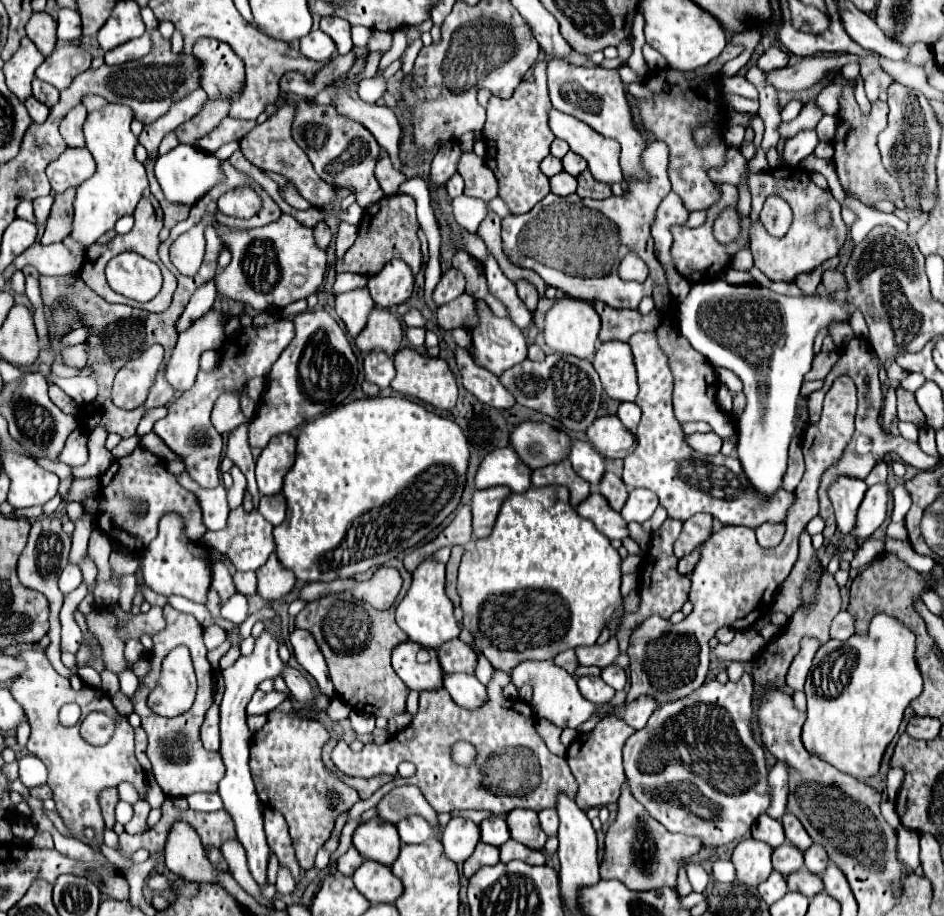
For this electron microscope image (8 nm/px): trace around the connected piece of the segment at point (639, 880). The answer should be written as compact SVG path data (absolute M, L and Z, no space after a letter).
M624 783L620 791L620 799L618 799L618 815L616 815L616 821L606 831L604 845L606 845L604 859L600 863L602 877L614 877L632 891L652 891L652 889L662 889L662 887L676 889L676 857L690 857L694 851L700 851L702 841L698 837L690 837L684 833L666 831L664 825L660 825L656 819L650 819L644 805L634 799L634 795L630 793L630 787Z

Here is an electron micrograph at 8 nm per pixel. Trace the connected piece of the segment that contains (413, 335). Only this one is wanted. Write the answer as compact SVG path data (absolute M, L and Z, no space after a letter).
M408 327L406 329L406 339L410 341L412 347L424 347L424 329L418 329L418 327Z

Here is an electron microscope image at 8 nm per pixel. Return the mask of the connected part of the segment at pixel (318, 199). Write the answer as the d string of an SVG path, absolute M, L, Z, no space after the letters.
M286 103L284 107L278 109L278 113L276 113L274 117L266 119L262 125L256 125L248 135L244 135L244 139L240 141L240 149L242 149L244 157L246 157L250 163L254 163L256 167L260 167L260 169L264 169L264 171L274 171L274 173L286 175L286 177L298 187L300 195L302 195L304 199L308 199L312 205L316 205L316 207L326 207L328 203L334 201L336 189L334 189L332 185L324 183L324 181L316 175L316 171L314 171L310 159L306 157L306 153L294 143L294 139L292 139L292 135L290 135L292 119L294 119L294 117L296 117L296 105Z

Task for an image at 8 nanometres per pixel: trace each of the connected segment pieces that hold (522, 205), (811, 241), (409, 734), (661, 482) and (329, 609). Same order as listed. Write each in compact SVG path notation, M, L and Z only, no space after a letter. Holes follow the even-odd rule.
M544 61L536 63L534 67L534 83L518 85L510 99L490 97L486 107L488 119L482 131L486 141L486 165L496 165L492 171L500 185L500 197L516 215L530 211L550 193L549 178L538 167L540 161L550 153L550 143L554 141L554 133L548 127L550 107Z
M728 147L726 149L726 161L720 167L714 167L708 171L710 179L714 183L730 183L730 185L740 185L742 179L748 179L748 189L752 195L752 213L750 219L754 221L754 229L750 231L752 235L752 255L754 255L754 265L770 279L770 281L784 281L784 283L792 283L800 273L810 273L812 269L820 267L826 259L836 257L838 249L844 245L846 241L846 225L840 217L840 203L824 189L820 189L818 185L814 185L814 181L810 179L808 173L804 173L802 169L792 169L790 167L781 166L776 171L762 171L762 173L750 173L746 167L746 159L742 157L742 153L736 147ZM770 195L780 195L788 201L788 205L794 211L794 223L790 227L790 231L782 237L776 239L772 235L768 235L764 231L762 225L758 225L758 213L762 210L762 201ZM816 207L826 207L832 213L834 225L830 229L820 229L814 225L814 211Z
M494 671L488 687L488 699L482 707L468 711L458 707L446 689L422 691L420 707L412 723L400 733L392 735L386 743L376 745L366 743L360 753L354 753L344 739L332 751L332 763L338 771L346 775L364 775L372 777L378 773L394 775L394 781L380 787L370 799L358 801L350 811L348 819L358 819L364 811L376 807L376 803L396 785L416 785L426 801L436 813L454 811L454 809L476 809L490 813L508 813L516 807L526 807L532 811L542 811L556 805L558 791L566 795L576 795L576 781L570 773L566 759L550 753L544 739L536 731L536 717L528 703L522 699L504 697L504 687L510 683L508 673ZM458 741L468 741L476 747L476 759L472 765L456 765L452 759L452 747ZM402 761L416 765L416 775L402 779L396 773L396 767Z
M634 333L628 341L638 371L640 391L634 403L642 409L642 421L636 431L636 449L624 459L624 483L628 487L644 487L658 495L660 505L668 511L668 517L686 521L690 515L708 513L722 525L746 525L756 529L766 521L784 521L794 497L780 489L774 499L764 501L754 493L746 475L742 473L742 485L738 485L740 461L736 455L702 455L692 447L684 447L682 429L672 411L672 385L668 357L658 345L656 333Z
M346 591L312 601L296 615L296 627L310 631L324 653L330 679L340 699L356 709L364 709L362 713L374 717L382 715L386 719L406 711L406 697L410 693L390 665L392 649L408 639L408 635L398 627L394 611L396 605L388 611L376 611L362 601L358 603L354 595Z

